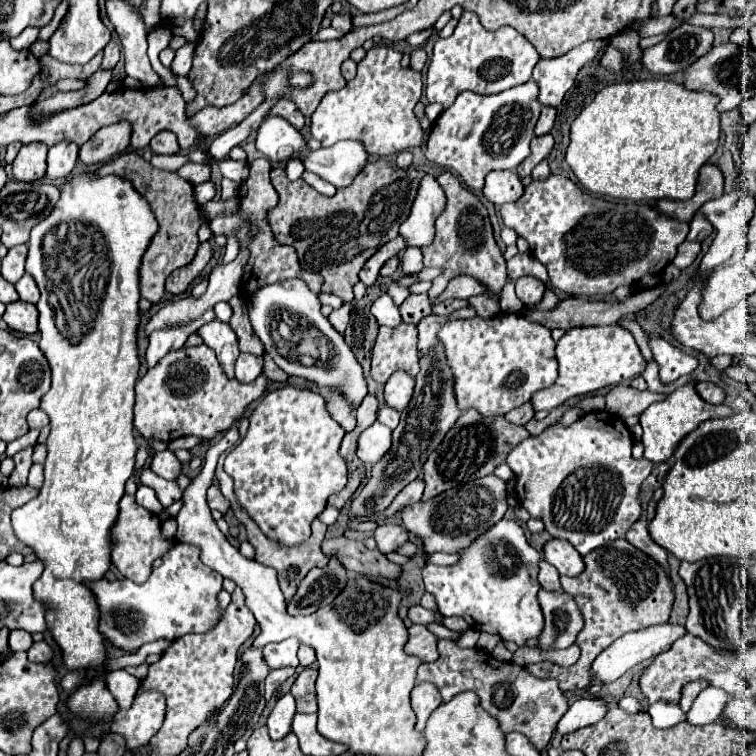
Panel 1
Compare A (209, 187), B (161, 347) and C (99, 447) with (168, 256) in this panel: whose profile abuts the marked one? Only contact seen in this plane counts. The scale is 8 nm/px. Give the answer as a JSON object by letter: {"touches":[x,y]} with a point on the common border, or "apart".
{"A":{"touches":[194,197]},"B":"apart","C":{"touches":[152,211]}}

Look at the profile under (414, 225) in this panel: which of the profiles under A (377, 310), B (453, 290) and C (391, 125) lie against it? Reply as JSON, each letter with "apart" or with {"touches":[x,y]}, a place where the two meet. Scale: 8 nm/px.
{"A":"apart","B":"apart","C":"apart"}

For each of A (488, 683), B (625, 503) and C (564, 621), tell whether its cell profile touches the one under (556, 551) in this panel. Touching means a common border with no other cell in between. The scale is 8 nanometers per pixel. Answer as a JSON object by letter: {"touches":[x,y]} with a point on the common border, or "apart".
{"A":"apart","B":{"touches":[571,544]},"C":"apart"}

